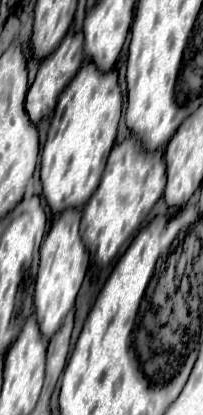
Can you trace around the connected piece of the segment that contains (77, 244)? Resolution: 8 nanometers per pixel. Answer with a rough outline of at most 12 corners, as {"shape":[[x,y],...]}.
{"shape":[[81,210],[41,244],[35,316],[45,340],[63,326],[87,274]]}

